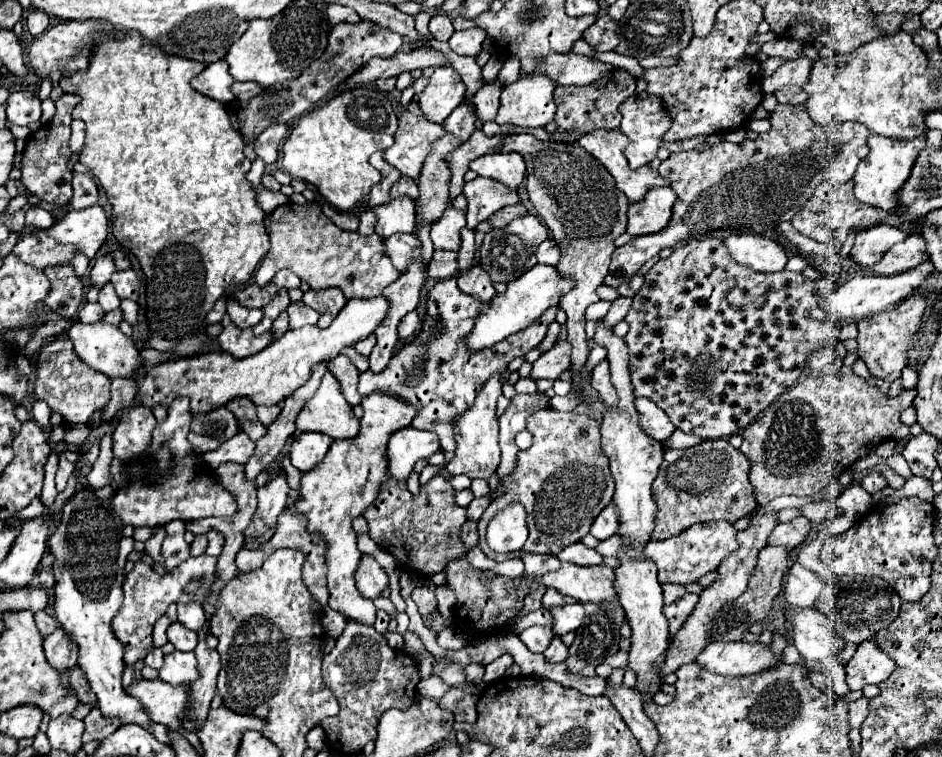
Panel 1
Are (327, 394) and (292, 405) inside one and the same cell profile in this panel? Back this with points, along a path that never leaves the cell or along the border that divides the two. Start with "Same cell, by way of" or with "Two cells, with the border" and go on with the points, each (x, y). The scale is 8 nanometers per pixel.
Two cells, with the border (297, 428), (295, 426), (297, 414), (304, 408), (308, 399), (311, 399), (312, 395), (318, 390), (322, 377), (327, 370)

